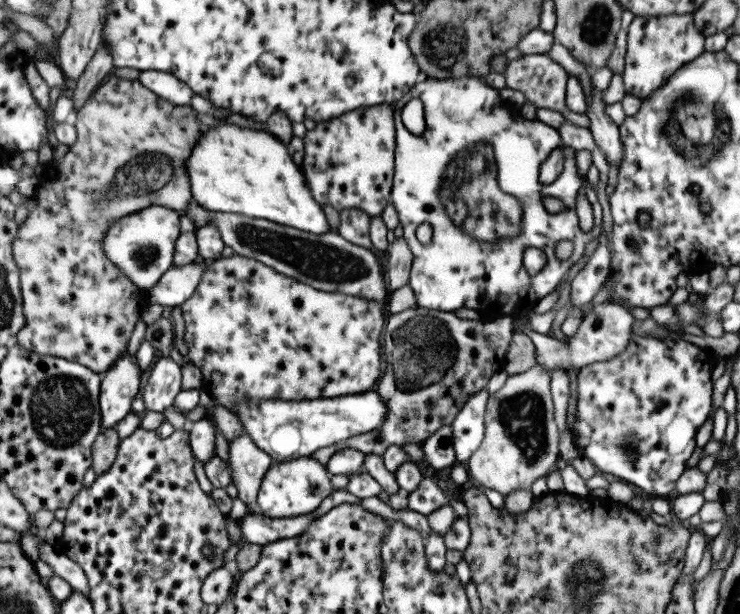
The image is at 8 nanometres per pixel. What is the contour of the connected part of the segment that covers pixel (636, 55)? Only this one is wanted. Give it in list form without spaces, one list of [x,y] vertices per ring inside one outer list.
[[[691,14],[664,17],[635,16],[627,31],[623,87],[628,95],[644,100],[666,80],[705,51],[705,36],[698,32]]]

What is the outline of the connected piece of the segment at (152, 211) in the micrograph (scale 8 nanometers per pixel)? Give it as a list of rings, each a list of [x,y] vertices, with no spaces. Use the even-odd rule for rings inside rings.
[[[150,206],[116,221],[103,236],[102,248],[124,276],[139,288],[153,287],[173,267],[174,242],[180,234],[180,215],[165,206]]]

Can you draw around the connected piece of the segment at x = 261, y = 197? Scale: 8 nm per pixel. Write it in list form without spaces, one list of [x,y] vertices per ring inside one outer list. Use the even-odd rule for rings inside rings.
[[[229,122],[208,126],[201,130],[201,138],[187,162],[189,181],[194,202],[209,212],[234,212],[255,219],[270,220],[314,235],[331,230],[321,204],[311,195],[309,184],[301,165],[295,165],[288,153],[288,146],[267,130],[242,128]]]

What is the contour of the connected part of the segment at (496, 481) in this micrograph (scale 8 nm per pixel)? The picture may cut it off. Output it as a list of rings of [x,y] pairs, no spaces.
[[[536,363],[526,372],[509,376],[502,388],[489,394],[484,440],[465,464],[469,477],[483,489],[496,490],[503,497],[516,490],[531,490],[536,480],[561,464],[560,430],[554,414],[551,374],[544,365]]]

